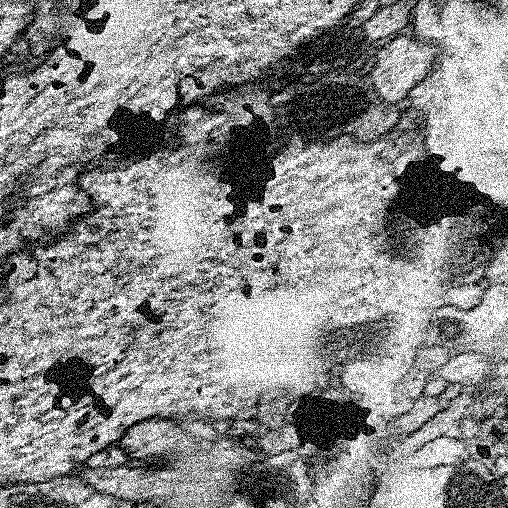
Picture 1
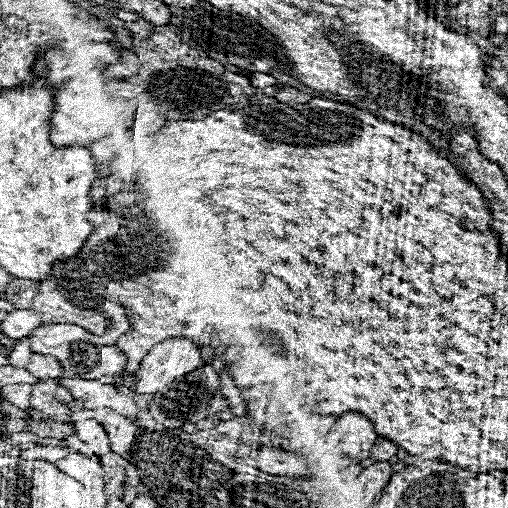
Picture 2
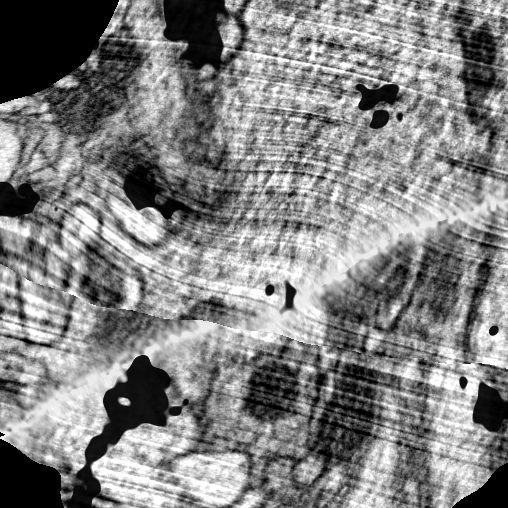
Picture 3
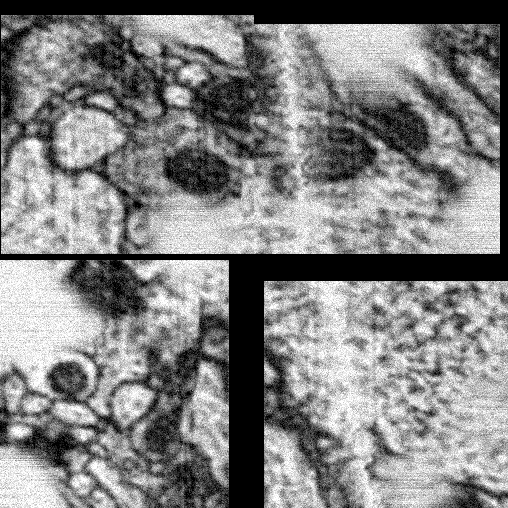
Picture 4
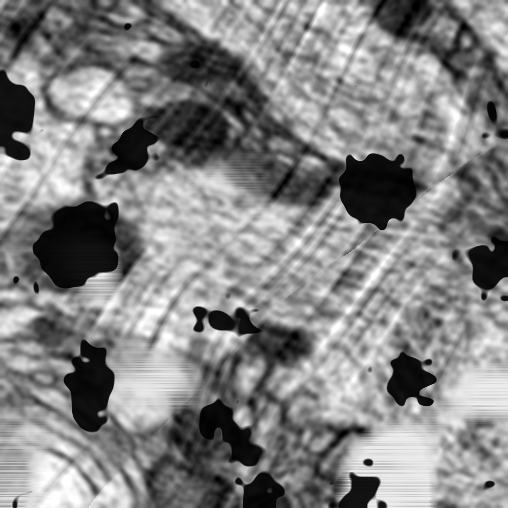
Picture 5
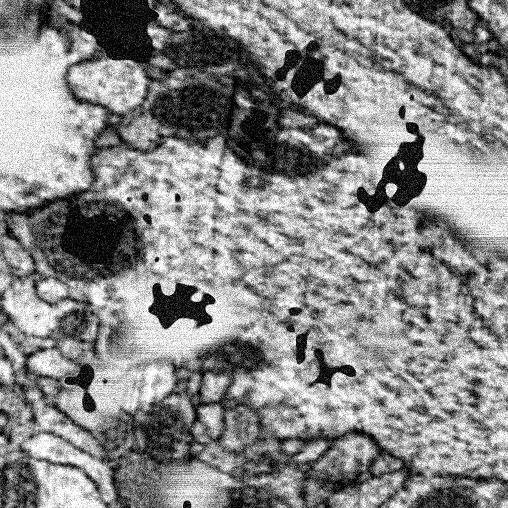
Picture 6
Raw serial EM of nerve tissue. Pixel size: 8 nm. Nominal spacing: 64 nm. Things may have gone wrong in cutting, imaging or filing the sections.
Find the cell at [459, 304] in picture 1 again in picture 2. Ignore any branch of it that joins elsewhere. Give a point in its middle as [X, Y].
[21, 322]

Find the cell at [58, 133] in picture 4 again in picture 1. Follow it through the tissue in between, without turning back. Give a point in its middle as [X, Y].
[397, 69]

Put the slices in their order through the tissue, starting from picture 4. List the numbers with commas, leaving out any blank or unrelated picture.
4, 3, 2, 5, 6, 1

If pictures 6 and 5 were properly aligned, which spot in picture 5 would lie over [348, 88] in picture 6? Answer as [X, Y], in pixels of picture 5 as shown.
[327, 116]

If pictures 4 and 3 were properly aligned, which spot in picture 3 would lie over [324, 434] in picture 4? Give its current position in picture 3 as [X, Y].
[218, 93]

